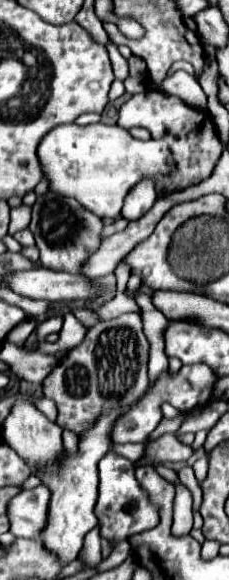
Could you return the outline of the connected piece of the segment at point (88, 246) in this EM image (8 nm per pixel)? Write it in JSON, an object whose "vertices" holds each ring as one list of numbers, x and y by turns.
{"vertices":[[47,192,45,196,39,196,33,206,33,218,29,224,29,230,35,236,37,248,39,248,39,264,67,274,81,276,81,266,97,246,101,246,101,232,103,232,103,220,95,214,89,214,77,200,61,196,57,192]]}

